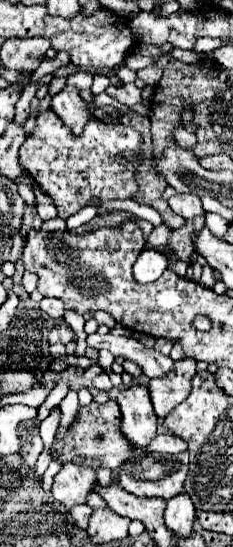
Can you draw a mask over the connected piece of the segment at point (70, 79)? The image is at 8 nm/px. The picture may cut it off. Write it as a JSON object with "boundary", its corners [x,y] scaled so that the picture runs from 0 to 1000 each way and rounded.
{"boundary":[[[313,133],[279,141],[279,159],[219,181],[219,199],[270,218],[279,229],[313,236],[322,247],[348,247],[391,203],[339,177],[339,166],[391,159],[399,137],[382,133]]]}

